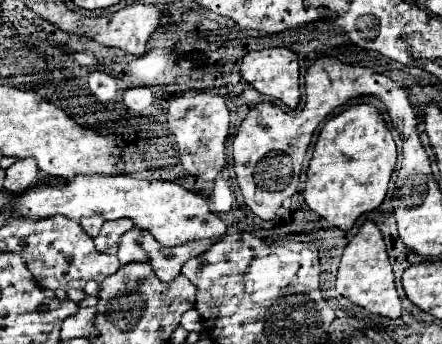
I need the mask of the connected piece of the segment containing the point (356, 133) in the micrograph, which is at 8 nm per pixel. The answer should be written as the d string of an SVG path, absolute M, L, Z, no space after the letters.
M353 104L341 114L333 116L319 134L319 140L315 144L315 152L307 170L305 202L313 212L329 220L331 226L349 230L361 214L375 210L383 202L395 162L397 162L397 146L389 128L385 126L383 114L373 104Z

